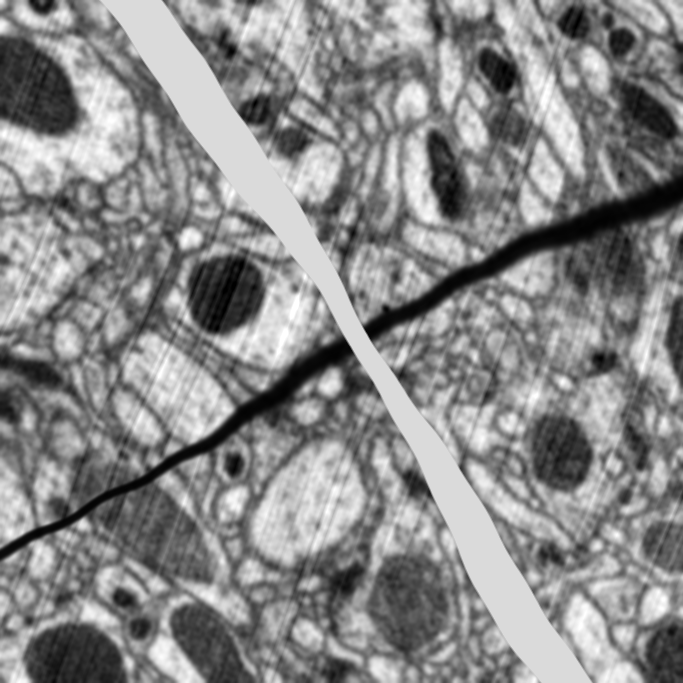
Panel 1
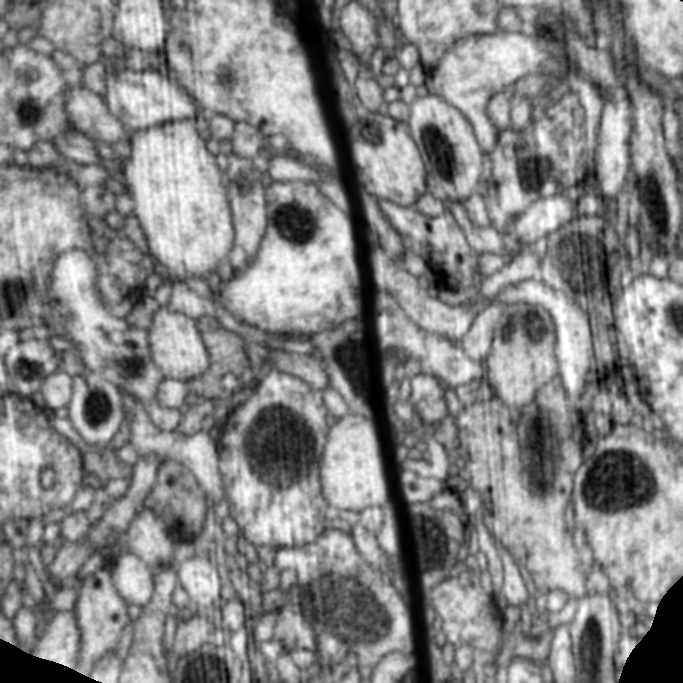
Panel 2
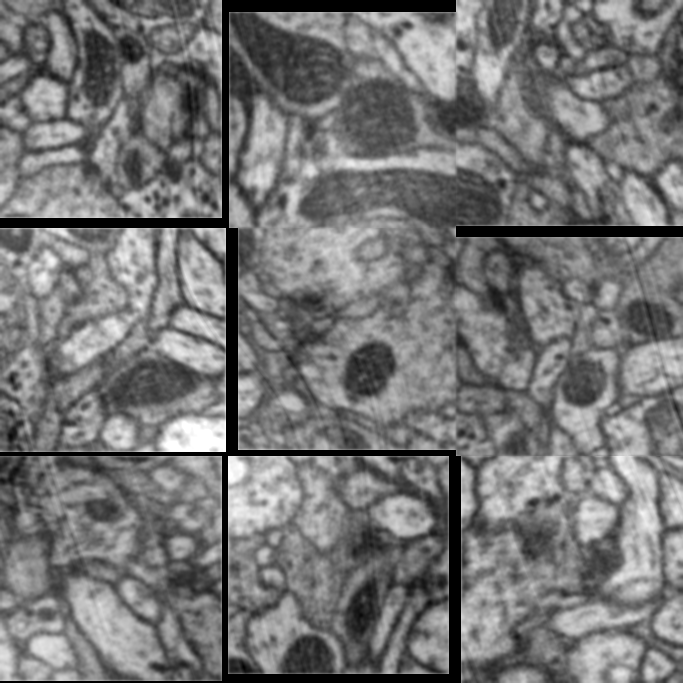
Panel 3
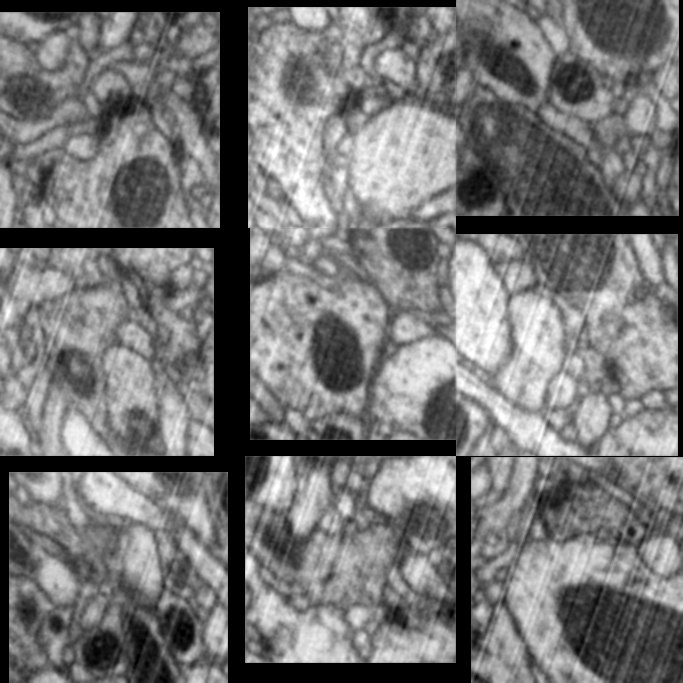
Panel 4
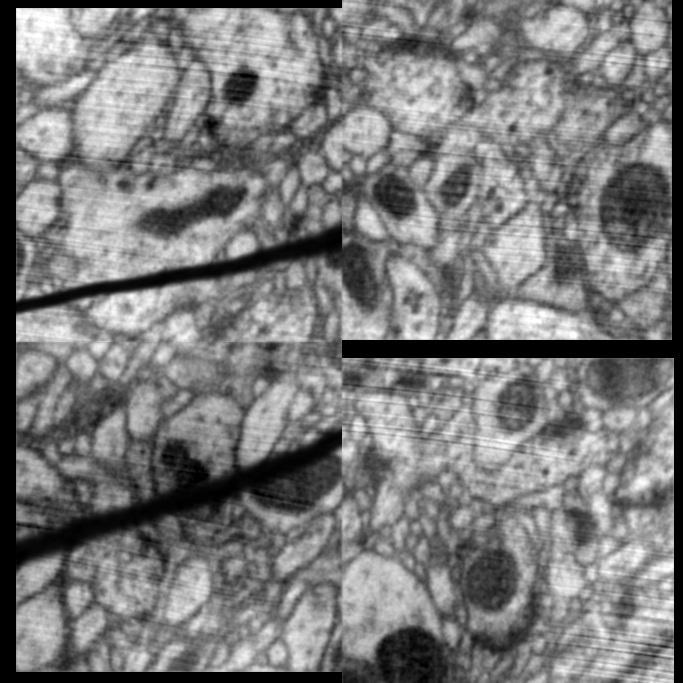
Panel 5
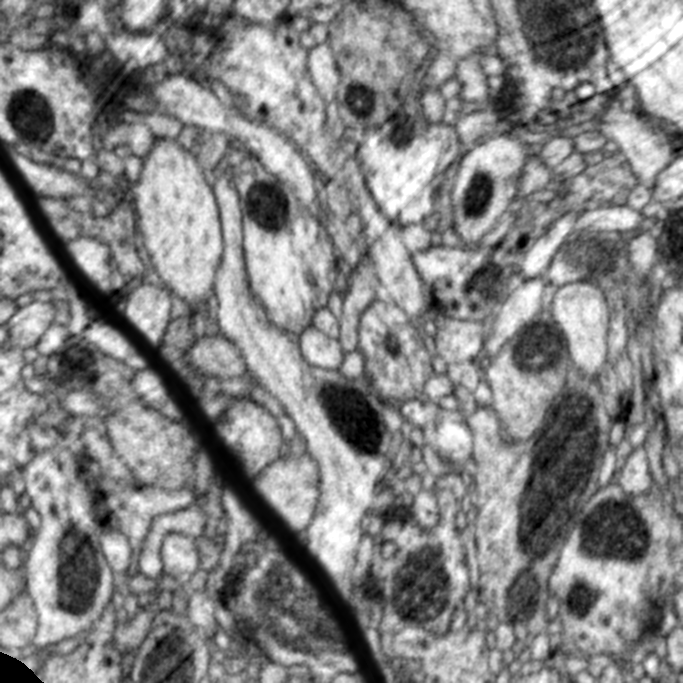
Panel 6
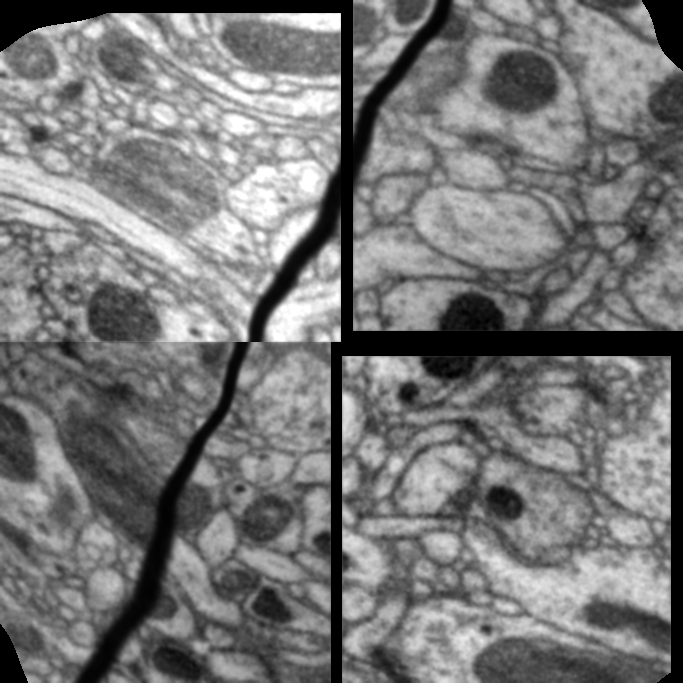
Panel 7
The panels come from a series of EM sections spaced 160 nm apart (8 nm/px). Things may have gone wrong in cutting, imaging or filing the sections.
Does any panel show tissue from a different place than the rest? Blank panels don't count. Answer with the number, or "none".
3

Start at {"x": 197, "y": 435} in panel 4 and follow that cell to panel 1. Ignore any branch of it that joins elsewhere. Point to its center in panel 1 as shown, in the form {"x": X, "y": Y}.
{"x": 448, "y": 245}

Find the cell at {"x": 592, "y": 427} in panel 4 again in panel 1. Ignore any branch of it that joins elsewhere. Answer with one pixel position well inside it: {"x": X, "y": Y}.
{"x": 69, "y": 338}

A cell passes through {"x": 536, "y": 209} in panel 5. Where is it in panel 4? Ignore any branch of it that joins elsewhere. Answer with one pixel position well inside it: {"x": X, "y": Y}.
{"x": 537, "y": 326}

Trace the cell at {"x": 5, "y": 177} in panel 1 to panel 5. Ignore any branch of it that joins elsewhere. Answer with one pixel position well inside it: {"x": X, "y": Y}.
{"x": 38, "y": 208}

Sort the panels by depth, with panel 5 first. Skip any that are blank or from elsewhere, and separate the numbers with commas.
5, 2, 6, 7, 1, 4

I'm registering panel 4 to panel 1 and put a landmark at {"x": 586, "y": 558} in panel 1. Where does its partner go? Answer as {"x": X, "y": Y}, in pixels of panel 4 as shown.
{"x": 125, "y": 93}

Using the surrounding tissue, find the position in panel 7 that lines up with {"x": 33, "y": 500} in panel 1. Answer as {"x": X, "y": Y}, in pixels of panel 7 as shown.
{"x": 568, "y": 71}

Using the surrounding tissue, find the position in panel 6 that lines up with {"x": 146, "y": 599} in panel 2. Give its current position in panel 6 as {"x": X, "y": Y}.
{"x": 118, "y": 566}

